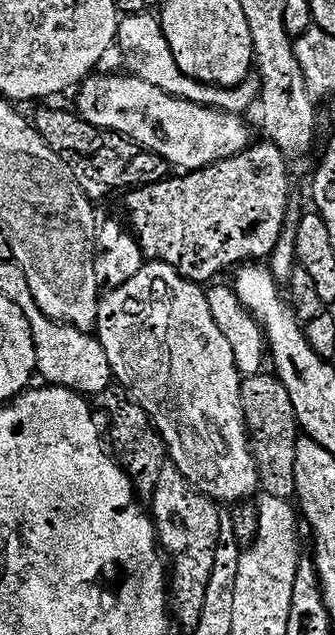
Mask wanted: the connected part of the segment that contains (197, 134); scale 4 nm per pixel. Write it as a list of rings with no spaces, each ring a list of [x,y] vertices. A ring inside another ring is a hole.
[[[130,73],[94,75],[84,78],[78,84],[79,108],[77,108],[77,114],[79,118],[103,131],[112,131],[123,136],[144,152],[152,151],[153,154],[160,155],[165,162],[180,167],[178,169],[180,172],[201,170],[203,167],[211,166],[223,159],[233,158],[253,143],[252,128],[242,114],[219,111],[217,108],[209,108],[205,105],[195,104],[193,101],[178,99]]]

